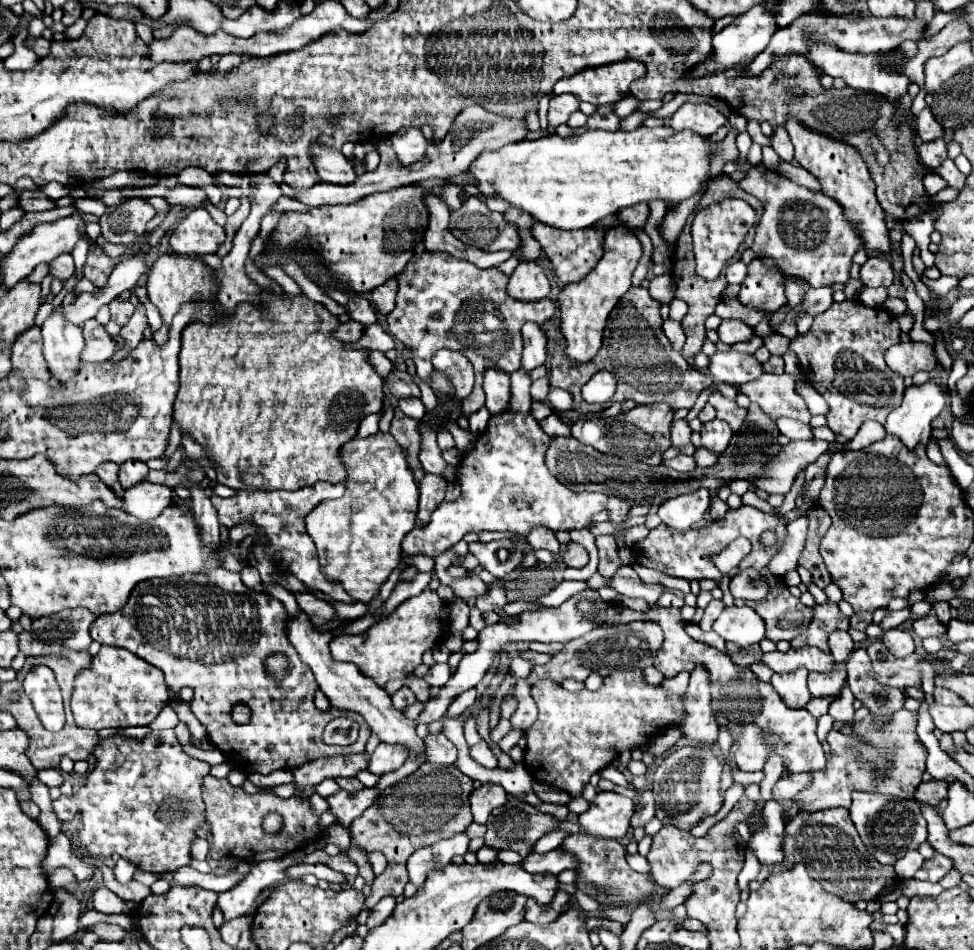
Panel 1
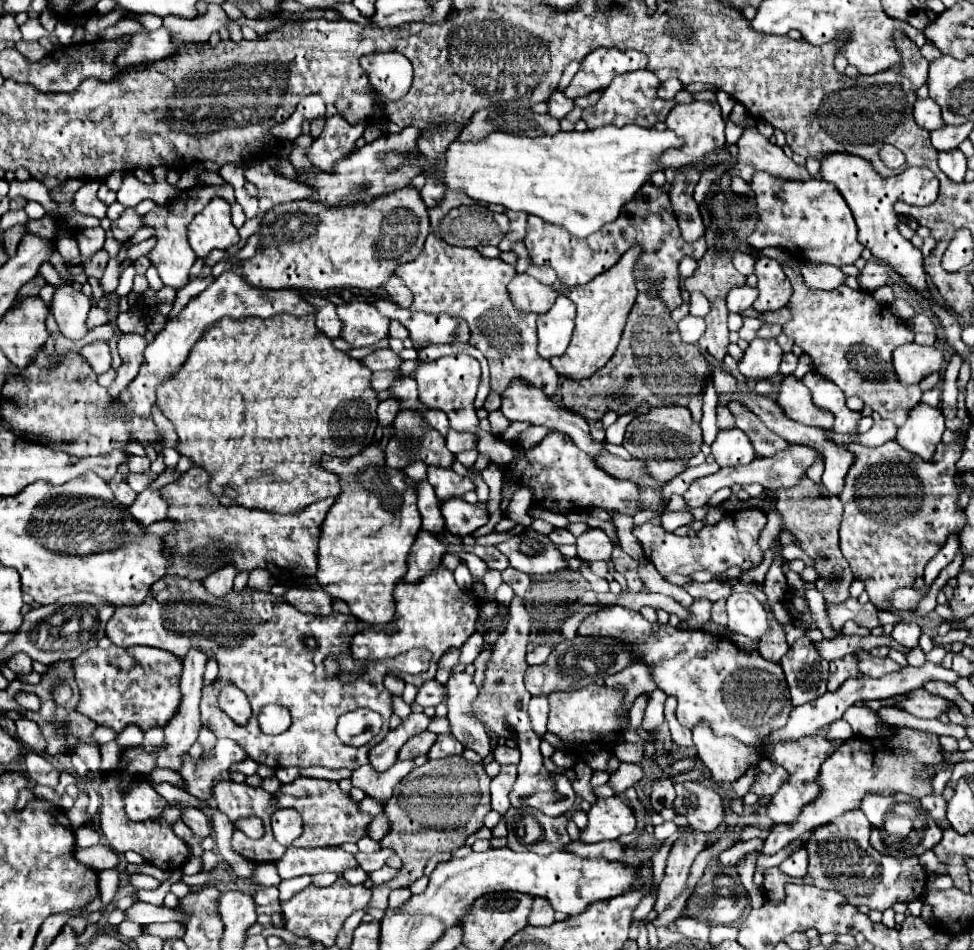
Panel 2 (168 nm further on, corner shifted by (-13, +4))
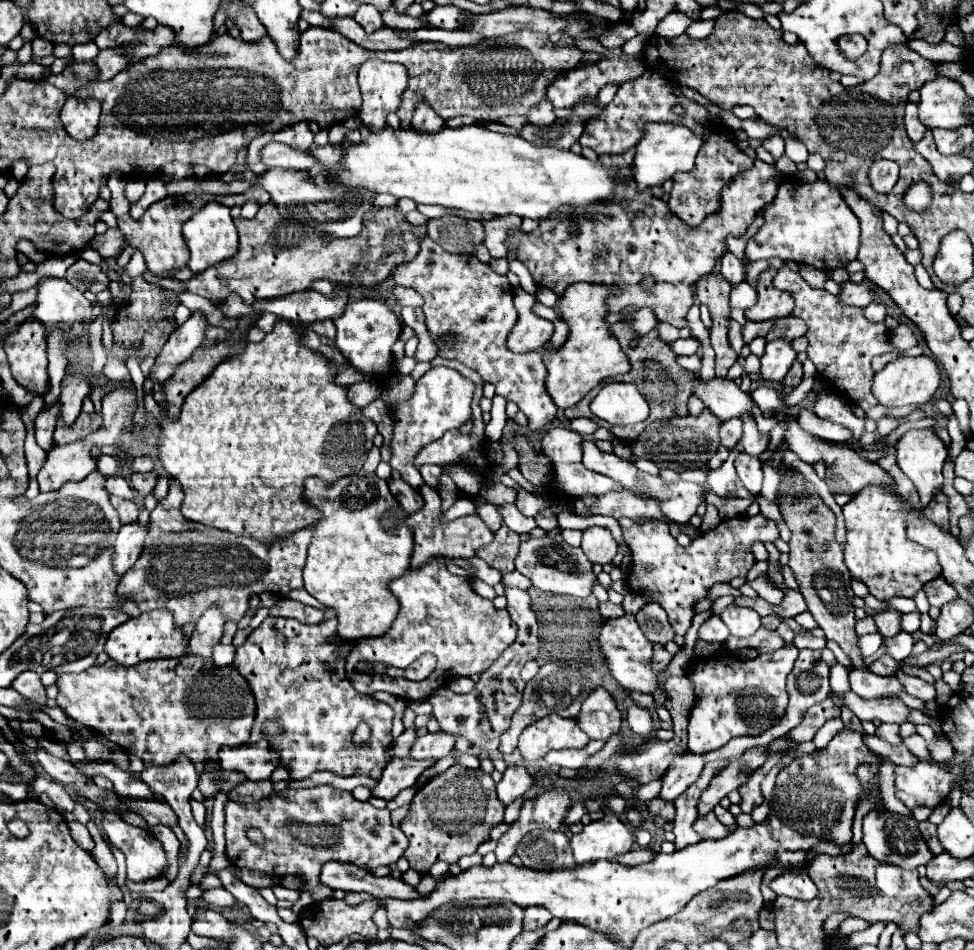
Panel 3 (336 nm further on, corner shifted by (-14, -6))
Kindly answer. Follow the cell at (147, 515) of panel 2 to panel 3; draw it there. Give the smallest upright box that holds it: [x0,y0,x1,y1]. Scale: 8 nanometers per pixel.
[114,520,150,576]

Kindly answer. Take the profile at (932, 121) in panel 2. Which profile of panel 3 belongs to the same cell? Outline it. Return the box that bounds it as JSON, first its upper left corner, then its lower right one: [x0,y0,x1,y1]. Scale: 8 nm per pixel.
[904,102,928,142]

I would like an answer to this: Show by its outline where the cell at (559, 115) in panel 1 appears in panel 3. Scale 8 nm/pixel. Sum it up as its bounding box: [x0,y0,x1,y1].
[528,100,556,126]

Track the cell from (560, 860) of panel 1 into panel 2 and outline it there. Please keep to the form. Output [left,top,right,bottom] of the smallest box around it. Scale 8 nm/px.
[565,840,623,860]

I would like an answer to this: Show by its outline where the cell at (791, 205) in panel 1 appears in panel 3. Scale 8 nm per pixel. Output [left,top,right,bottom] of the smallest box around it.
[746,180,860,270]

